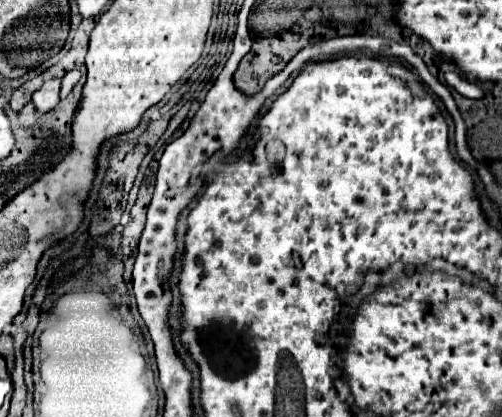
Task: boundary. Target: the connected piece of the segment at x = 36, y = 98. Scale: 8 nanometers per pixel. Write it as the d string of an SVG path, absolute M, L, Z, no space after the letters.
M60 78L46 80L38 92L34 92L32 102L40 114L50 112L60 102Z

